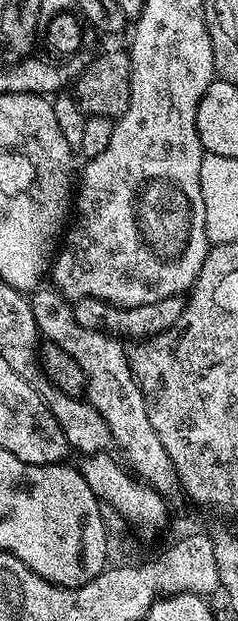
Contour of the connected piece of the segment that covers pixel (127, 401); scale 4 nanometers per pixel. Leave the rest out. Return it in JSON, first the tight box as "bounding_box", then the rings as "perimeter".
{"bounding_box":[29,285,181,497],"perimeter":[[[54,285],[36,287],[29,298],[33,321],[37,321],[40,336],[46,342],[61,345],[61,349],[65,349],[65,353],[69,353],[69,357],[85,369],[86,402],[91,403],[101,417],[105,417],[114,446],[119,446],[127,454],[128,461],[135,466],[134,472],[162,496],[171,497],[175,490],[178,492],[181,487],[179,470],[161,443],[161,437],[157,437],[157,429],[153,429],[143,390],[131,372],[131,361],[124,344],[112,335],[97,333],[97,329],[85,329],[79,325],[67,296],[62,295]]]}

